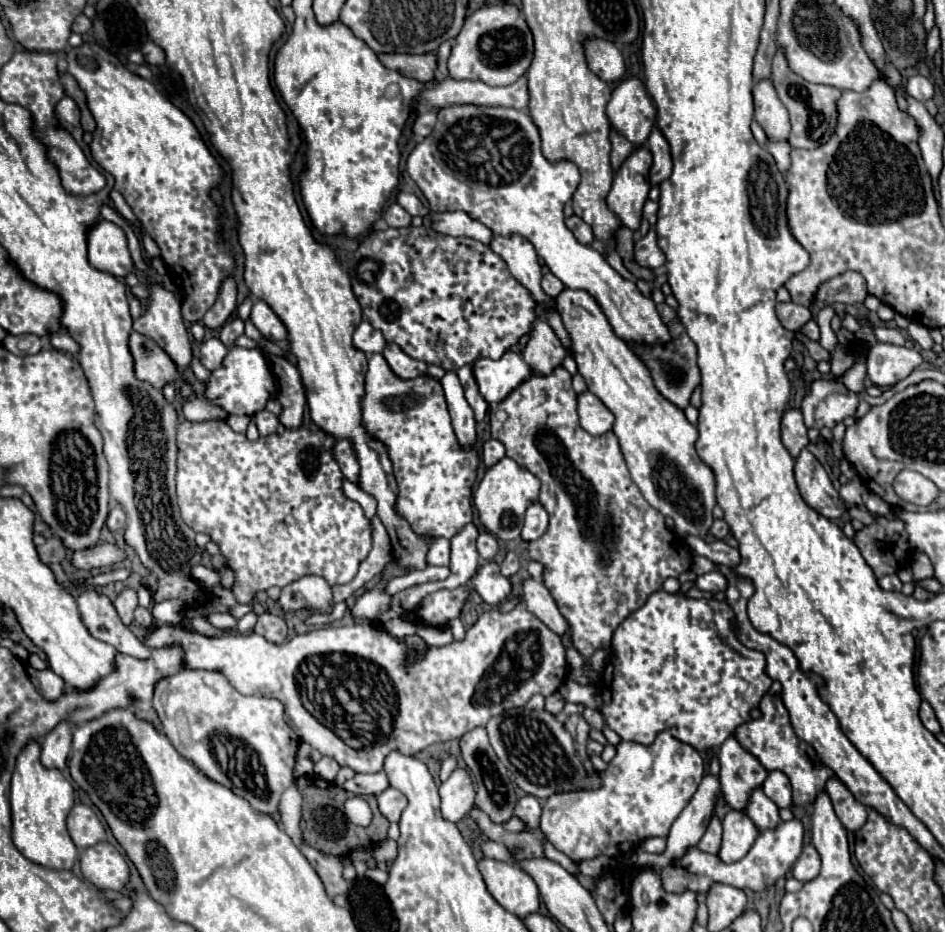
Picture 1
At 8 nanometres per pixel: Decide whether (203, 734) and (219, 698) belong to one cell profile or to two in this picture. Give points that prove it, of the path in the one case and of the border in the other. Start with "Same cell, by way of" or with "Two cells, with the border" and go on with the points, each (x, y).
Same cell, by way of (214, 717)

